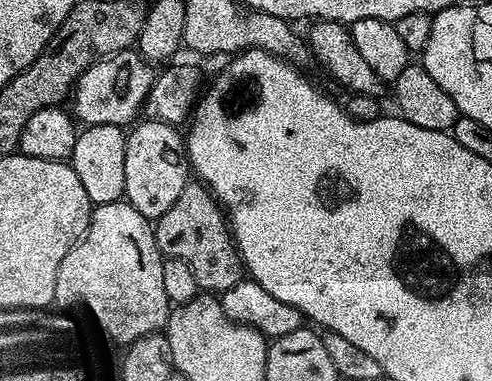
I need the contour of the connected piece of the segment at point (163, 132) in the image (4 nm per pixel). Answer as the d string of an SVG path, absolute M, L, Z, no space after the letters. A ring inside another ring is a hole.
M143 119L130 126L126 139L123 197L149 219L165 215L189 183L184 134L169 123Z

